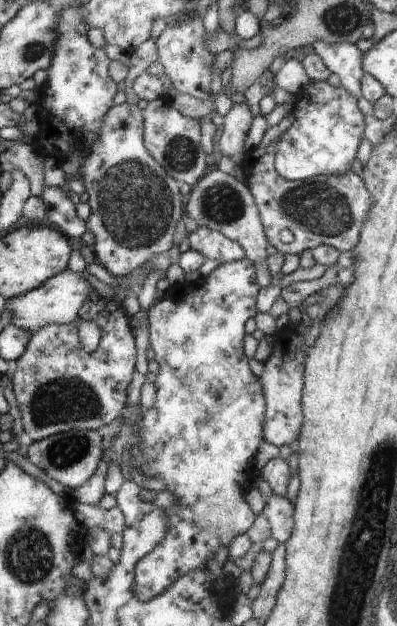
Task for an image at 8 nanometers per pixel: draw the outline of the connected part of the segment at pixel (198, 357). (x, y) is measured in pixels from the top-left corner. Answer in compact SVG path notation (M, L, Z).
M244 258L238 262L224 262L219 264L216 270L212 270L209 276L200 277L195 283L186 284L183 292L180 290L170 290L170 294L164 294L162 298L150 306L148 311L149 329L150 329L150 345L154 350L154 360L160 367L158 373L151 376L156 386L156 402L151 408L142 407L142 420L140 420L140 450L142 450L142 458L146 458L142 462L142 471L146 478L159 478L164 481L168 494L174 496L174 506L166 508L166 516L168 516L168 532L164 534L162 542L158 542L158 546L152 550L147 556L137 564L135 568L135 578L133 586L133 594L140 602L148 602L156 596L160 596L164 590L168 590L172 586L172 582L176 578L182 578L184 574L192 572L192 570L202 570L207 568L209 557L214 555L220 547L228 547L230 542L236 536L246 535L252 524L256 521L257 516L249 508L245 495L248 491L245 483L249 479L255 479L259 472L256 472L254 458L256 457L258 448L264 442L264 422L265 422L265 396L261 386L261 379L254 376L250 369L249 359L244 353L244 338L247 335L245 326L246 322L258 314L256 308L257 295L261 290L257 284L255 266L250 260Z

